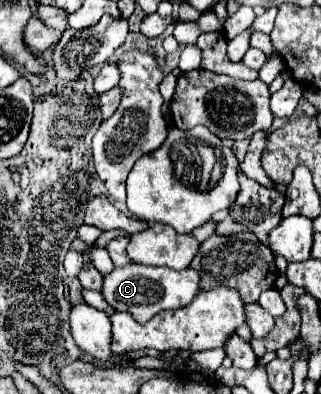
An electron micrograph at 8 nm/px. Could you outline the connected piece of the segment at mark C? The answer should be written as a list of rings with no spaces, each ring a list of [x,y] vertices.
[[[133,264],[125,268],[115,268],[111,274],[107,274],[103,282],[103,294],[115,310],[131,312],[135,320],[147,322],[161,310],[177,310],[177,308],[189,306],[195,294],[199,294],[201,290],[199,282],[201,282],[199,272],[193,268],[177,272],[171,268],[153,268],[153,266]]]

